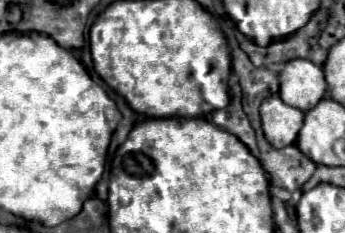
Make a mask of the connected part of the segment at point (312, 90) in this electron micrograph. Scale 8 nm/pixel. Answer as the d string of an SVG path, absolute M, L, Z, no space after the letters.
M294 58L280 72L280 98L302 112L314 108L326 94L324 72L310 60Z

